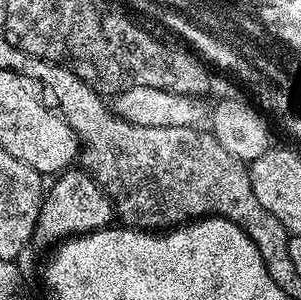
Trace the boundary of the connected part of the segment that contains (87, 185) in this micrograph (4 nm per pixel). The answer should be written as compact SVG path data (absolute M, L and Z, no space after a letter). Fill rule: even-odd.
M73 166L59 173L47 185L31 243L47 249L49 245L61 238L82 236L86 232L97 232L109 227L113 220L114 205L111 198L103 192L98 186L98 182L94 182L94 178L89 176L83 168Z

